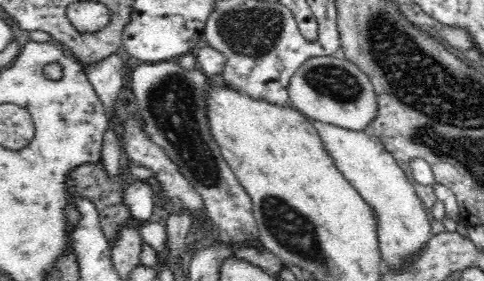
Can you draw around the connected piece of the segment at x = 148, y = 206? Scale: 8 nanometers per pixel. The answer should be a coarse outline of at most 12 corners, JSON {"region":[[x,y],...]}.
{"region":[[136,180],[125,187],[122,201],[139,226],[154,212],[154,192]]}

